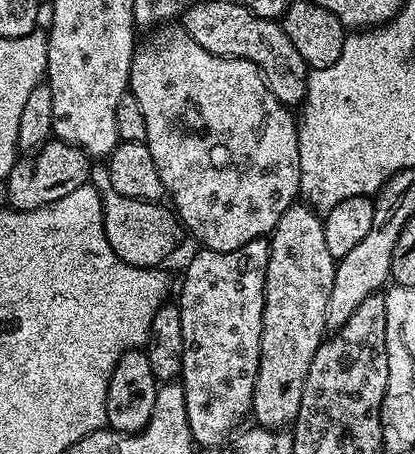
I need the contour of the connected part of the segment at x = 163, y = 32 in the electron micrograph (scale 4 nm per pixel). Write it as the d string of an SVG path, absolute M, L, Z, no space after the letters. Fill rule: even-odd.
M162 25L153 32L154 35L146 44L139 46L134 53L130 66L129 94L136 97L140 109L144 112L144 122L148 125L146 144L148 153L152 153L152 161L156 161L156 173L160 173L162 190L172 204L172 210L181 220L181 225L199 239L201 246L207 251L231 251L240 249L248 241L266 237L273 232L274 226L284 217L286 210L299 198L300 192L300 149L298 148L298 124L291 108L286 107L268 89L266 78L258 71L252 61L220 57L216 53L208 53L208 49L200 49L196 41L186 30L178 25Z

